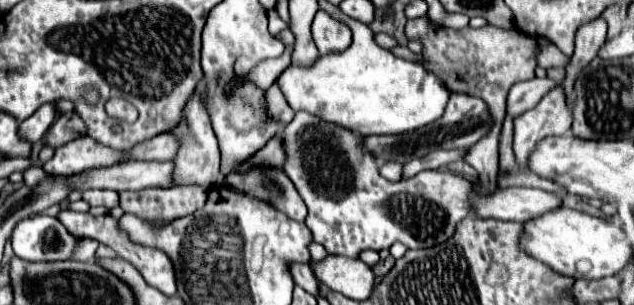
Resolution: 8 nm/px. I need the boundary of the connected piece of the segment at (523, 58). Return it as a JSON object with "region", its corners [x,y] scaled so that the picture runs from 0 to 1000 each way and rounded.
{"region":[[[675,56],[647,62],[640,75],[644,128],[666,128],[669,141],[669,220],[703,272],[703,285],[716,305],[751,311],[776,351],[776,377],[782,377],[782,403],[792,410],[798,377],[798,318],[811,272],[833,266],[842,252],[842,174],[845,128],[833,128],[820,115],[814,95],[792,95],[779,82],[767,82],[757,95],[735,89],[729,102],[716,102],[707,89],[681,95]]]}

